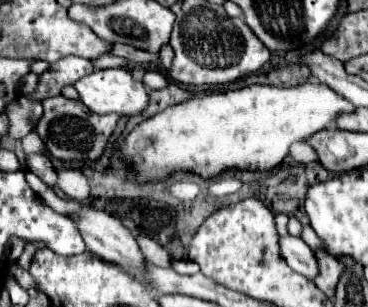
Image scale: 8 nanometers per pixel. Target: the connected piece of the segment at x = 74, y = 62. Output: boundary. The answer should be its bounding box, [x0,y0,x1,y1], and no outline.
[29,56,93,100]

